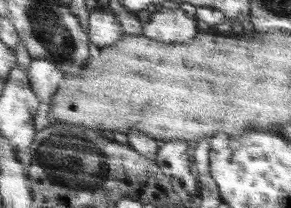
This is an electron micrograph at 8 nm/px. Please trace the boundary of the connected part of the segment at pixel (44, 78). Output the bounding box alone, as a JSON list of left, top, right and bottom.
[28,58,65,102]

